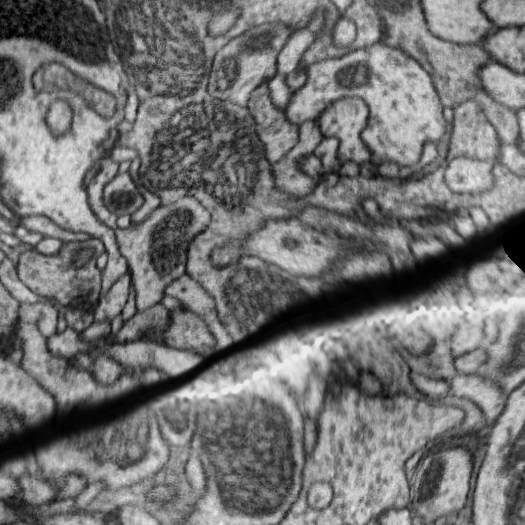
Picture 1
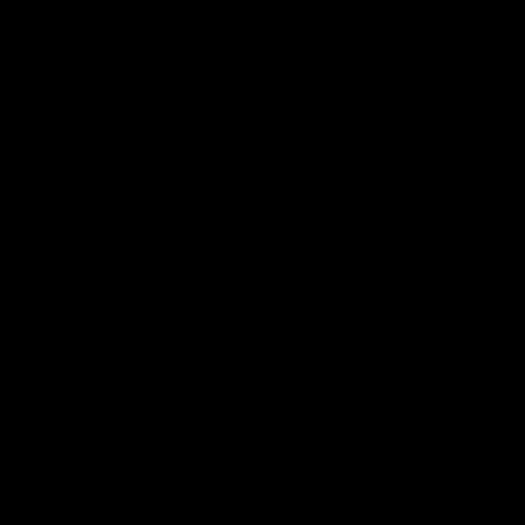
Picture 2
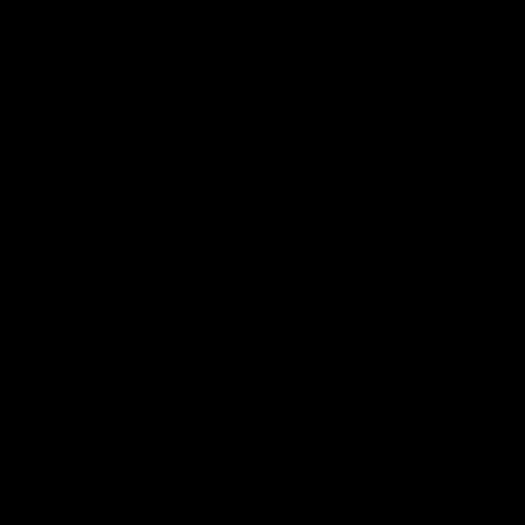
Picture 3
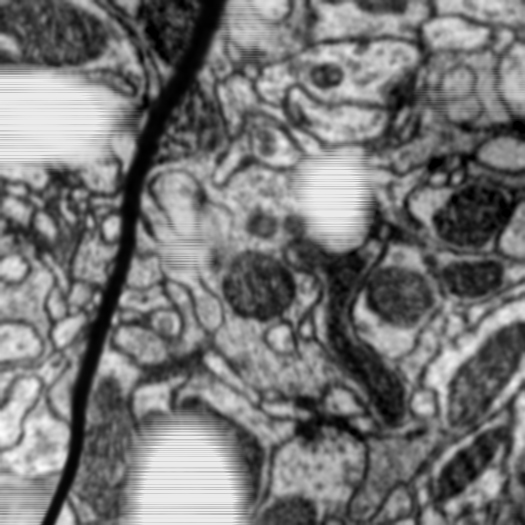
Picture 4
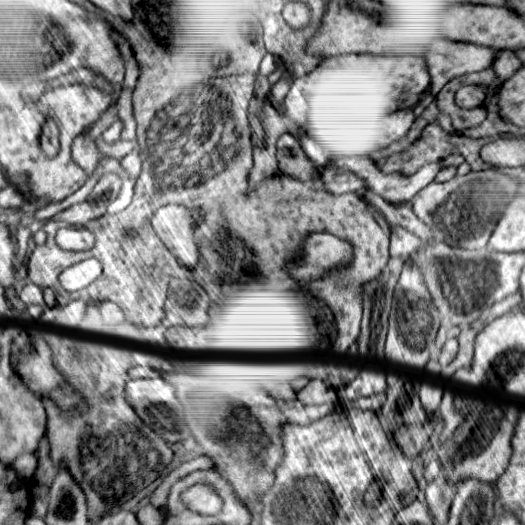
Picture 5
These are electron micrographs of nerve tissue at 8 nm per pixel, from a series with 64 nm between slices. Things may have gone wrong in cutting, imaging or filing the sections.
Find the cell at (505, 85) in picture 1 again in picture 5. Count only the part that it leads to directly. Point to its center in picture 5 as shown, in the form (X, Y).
(448, 61)

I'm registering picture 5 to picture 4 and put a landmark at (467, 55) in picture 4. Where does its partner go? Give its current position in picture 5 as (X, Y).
(479, 75)

